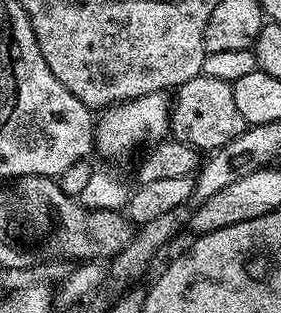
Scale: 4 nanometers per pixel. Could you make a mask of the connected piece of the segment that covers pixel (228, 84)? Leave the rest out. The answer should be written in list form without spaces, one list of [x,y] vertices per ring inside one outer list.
[[[202,75],[177,86],[172,94],[168,128],[172,140],[190,145],[198,151],[212,151],[231,143],[246,128],[243,114],[235,104],[235,91],[231,81]]]

